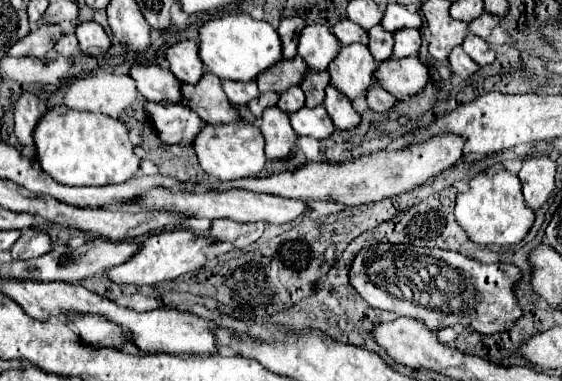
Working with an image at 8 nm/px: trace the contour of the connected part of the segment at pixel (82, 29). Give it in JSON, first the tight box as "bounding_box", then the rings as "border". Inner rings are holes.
{"bounding_box":[76,22,110,58],"border":[[[82,22],[76,26],[76,36],[80,42],[80,50],[88,56],[100,58],[110,50],[110,38],[104,28],[96,22]]]}

